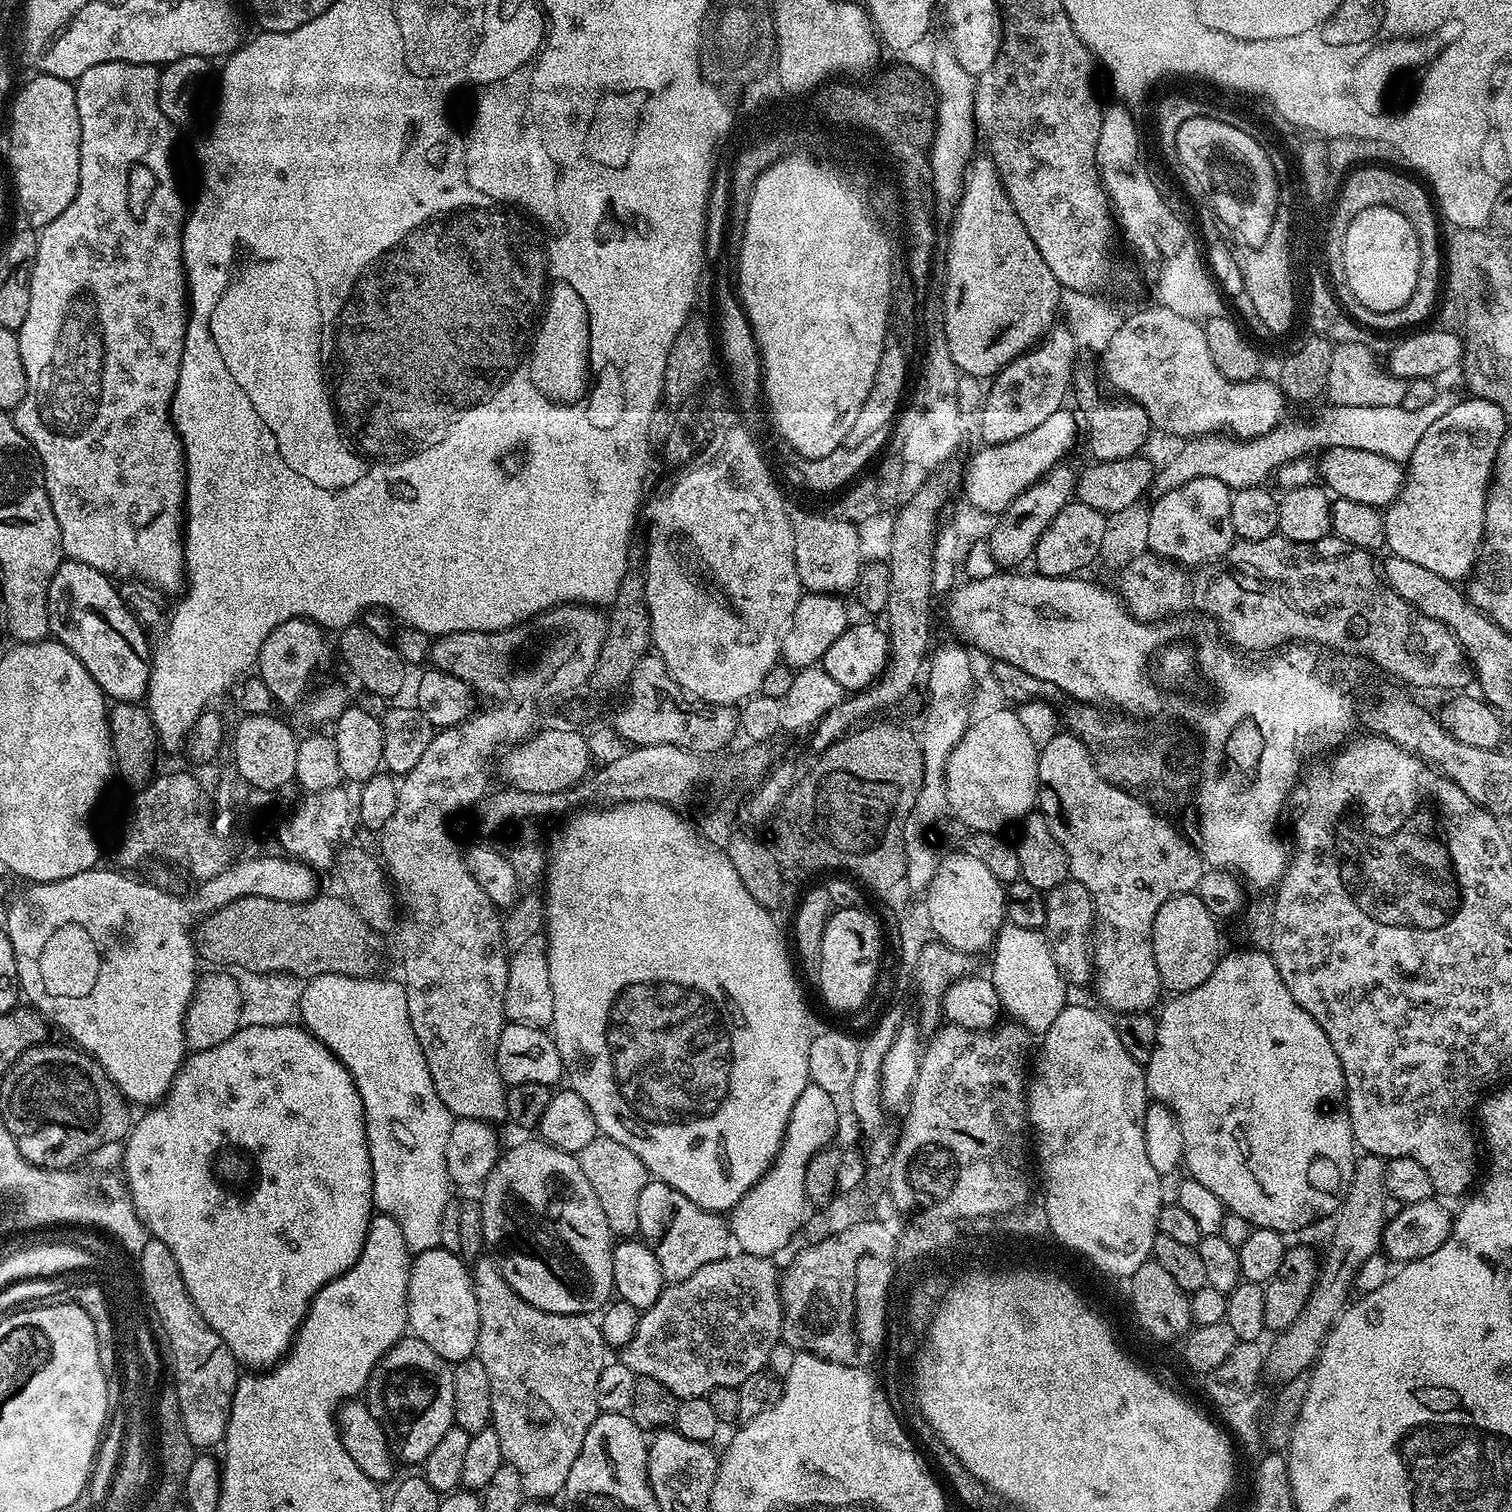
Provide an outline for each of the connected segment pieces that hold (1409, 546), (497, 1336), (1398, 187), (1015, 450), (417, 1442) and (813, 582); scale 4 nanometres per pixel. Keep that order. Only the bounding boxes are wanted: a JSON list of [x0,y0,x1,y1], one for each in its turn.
[[1383,399,1506,582],[471,1255,606,1501],[1338,166,1438,258],[963,410,1076,514],[366,1338,454,1465],[792,512,860,594]]

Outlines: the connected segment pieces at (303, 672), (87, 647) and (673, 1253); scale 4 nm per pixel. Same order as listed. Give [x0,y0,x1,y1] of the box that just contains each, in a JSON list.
[[255,618,334,708],[48,559,152,704],[654,1183,733,1284]]

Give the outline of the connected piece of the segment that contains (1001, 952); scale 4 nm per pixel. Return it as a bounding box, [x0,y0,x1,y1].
[990,922,1066,1034]

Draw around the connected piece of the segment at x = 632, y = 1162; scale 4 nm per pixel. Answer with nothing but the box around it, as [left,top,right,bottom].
[578,1134,650,1238]

